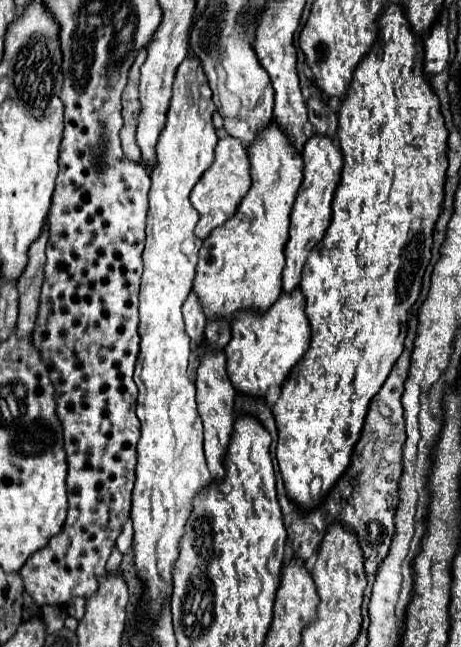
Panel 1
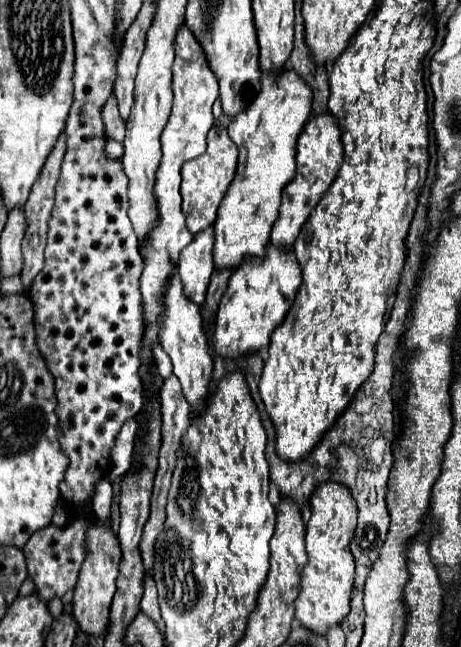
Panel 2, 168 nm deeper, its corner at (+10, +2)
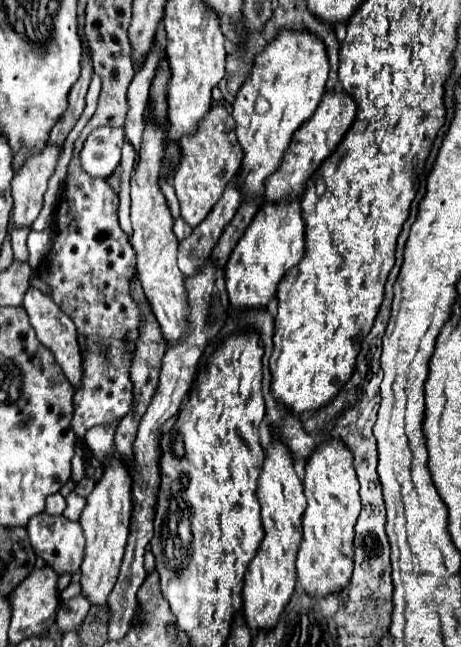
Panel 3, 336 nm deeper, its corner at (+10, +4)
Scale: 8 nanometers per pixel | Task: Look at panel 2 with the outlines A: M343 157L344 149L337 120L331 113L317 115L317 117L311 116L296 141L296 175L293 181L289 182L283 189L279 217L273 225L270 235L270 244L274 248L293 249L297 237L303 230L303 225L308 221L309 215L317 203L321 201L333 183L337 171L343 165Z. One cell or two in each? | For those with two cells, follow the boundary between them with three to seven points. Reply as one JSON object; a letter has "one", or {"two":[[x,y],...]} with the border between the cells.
{"A":"one"}

